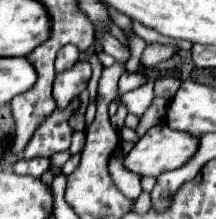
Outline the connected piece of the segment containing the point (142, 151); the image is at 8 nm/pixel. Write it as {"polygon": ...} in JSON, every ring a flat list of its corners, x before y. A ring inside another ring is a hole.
{"polygon":[[167,125,151,127,125,157,125,167,137,175,161,175,183,167,199,151,199,135,175,131]]}

